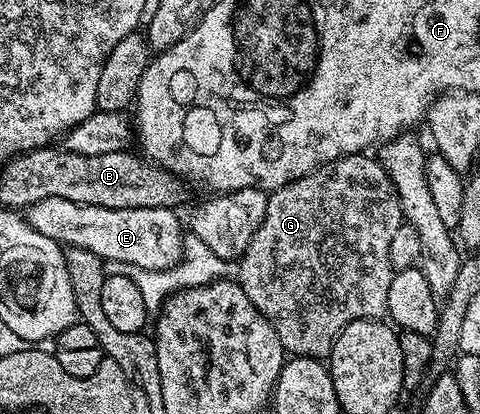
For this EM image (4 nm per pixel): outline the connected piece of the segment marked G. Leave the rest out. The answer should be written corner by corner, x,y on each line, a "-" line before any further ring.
360,152
351,156
342,156
338,160
320,165
316,170
288,182
283,188
278,188
267,195
264,222
260,222
252,242
248,242
248,250
244,250
241,260
237,261
237,283
241,284
244,294
248,294
248,302
252,302
252,306
256,306
256,310
260,310
260,314
264,314
264,318
268,318
268,322
272,322
287,353
294,356
329,357
332,346
344,330
344,326
357,320
377,320
387,315
388,286
392,286
392,278
396,271
390,265
388,246
392,244
392,238
396,234
396,230
400,230
402,223
404,223
402,207
396,190
392,186
392,178
388,178
381,159
374,157
373,160
370,154

